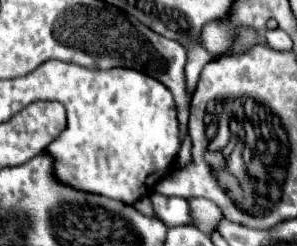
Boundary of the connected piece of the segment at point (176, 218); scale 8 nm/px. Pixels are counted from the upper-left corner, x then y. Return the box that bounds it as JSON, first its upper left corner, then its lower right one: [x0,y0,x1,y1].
[149,192,191,228]

